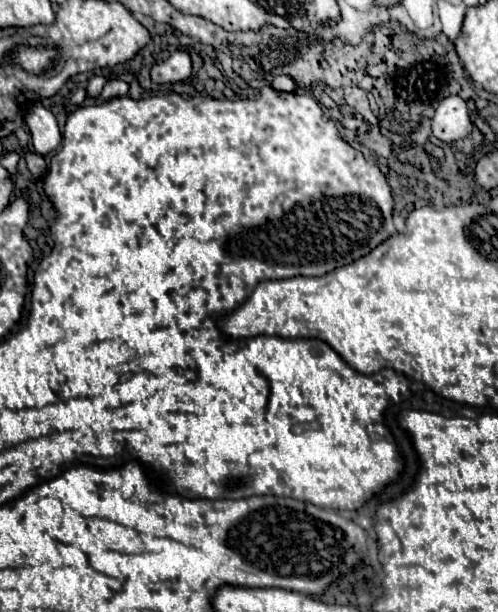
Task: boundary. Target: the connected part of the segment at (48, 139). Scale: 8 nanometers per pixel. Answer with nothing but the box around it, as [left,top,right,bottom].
[21,103,61,155]

